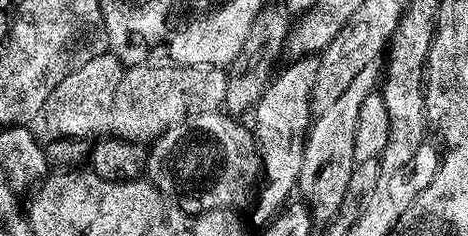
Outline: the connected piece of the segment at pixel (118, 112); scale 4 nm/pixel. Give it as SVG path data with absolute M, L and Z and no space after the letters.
M164 61L158 67L150 65L133 65L125 72L115 91L115 109L113 110L112 130L120 138L130 139L136 143L148 144L158 139L168 127L175 127L186 122L188 115L197 115L200 111L213 113L224 104L229 76L226 68L221 65L207 63L182 63Z

